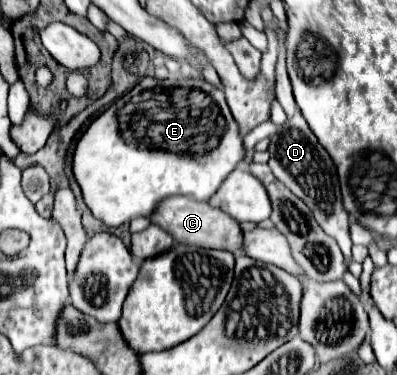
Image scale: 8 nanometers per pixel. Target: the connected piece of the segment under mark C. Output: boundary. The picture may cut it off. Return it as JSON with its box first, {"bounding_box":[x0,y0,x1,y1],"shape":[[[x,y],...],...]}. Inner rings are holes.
{"bounding_box":[149,196,243,254],"shape":[[[169,196],[169,200],[161,200],[161,208],[157,208],[157,212],[149,216],[149,220],[165,228],[165,232],[169,232],[181,244],[193,244],[199,248],[219,248],[229,250],[233,254],[241,252],[243,232],[239,224],[219,208],[209,206],[207,202],[199,202],[189,196]]]}

